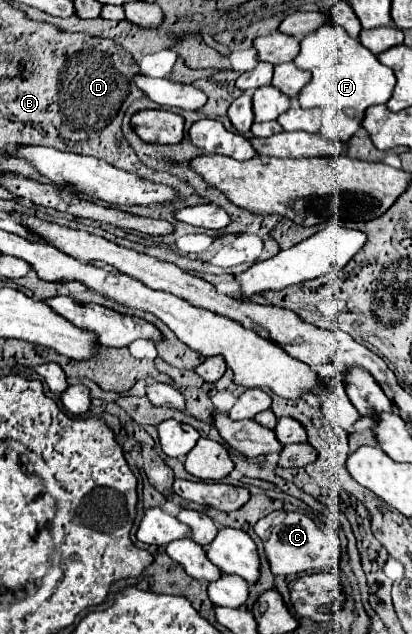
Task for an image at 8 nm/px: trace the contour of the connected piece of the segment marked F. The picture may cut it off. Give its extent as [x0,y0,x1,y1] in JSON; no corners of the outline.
[295,21,395,142]

